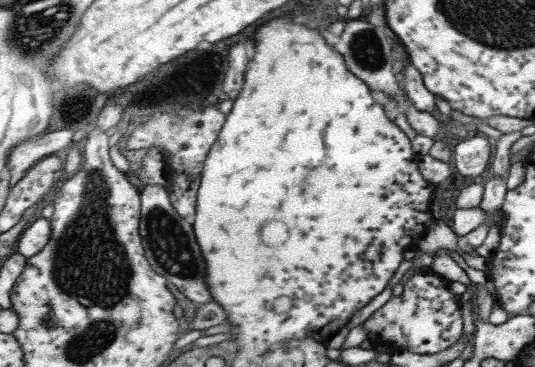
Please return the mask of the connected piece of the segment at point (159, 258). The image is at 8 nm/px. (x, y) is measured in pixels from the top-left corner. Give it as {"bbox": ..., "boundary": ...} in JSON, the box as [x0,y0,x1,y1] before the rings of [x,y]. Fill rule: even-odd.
{"bbox":[140,184,214,306],"boundary":[[[153,184],[143,188],[142,191],[142,221],[140,222],[140,230],[144,246],[146,248],[146,257],[150,260],[153,270],[158,274],[167,278],[167,281],[177,287],[177,289],[184,294],[184,296],[192,301],[194,304],[203,306],[206,303],[214,302],[209,286],[205,282],[207,278],[207,264],[201,252],[201,246],[194,229],[193,220],[185,218],[179,214],[179,211],[173,206],[170,190],[160,184]]]}

